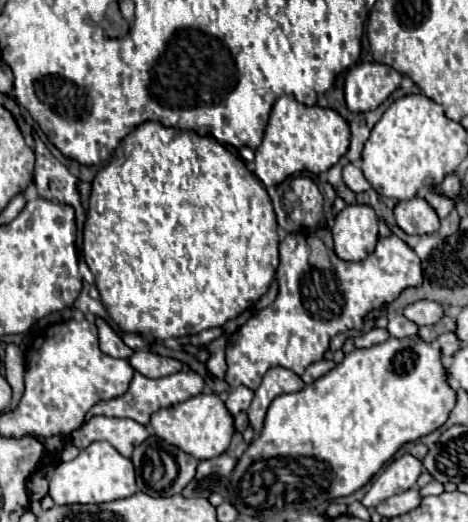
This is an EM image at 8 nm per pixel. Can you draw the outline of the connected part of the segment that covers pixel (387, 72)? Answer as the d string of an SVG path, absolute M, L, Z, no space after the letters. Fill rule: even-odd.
M362 62L346 72L344 96L348 110L368 112L378 108L402 82L402 74L392 66Z

